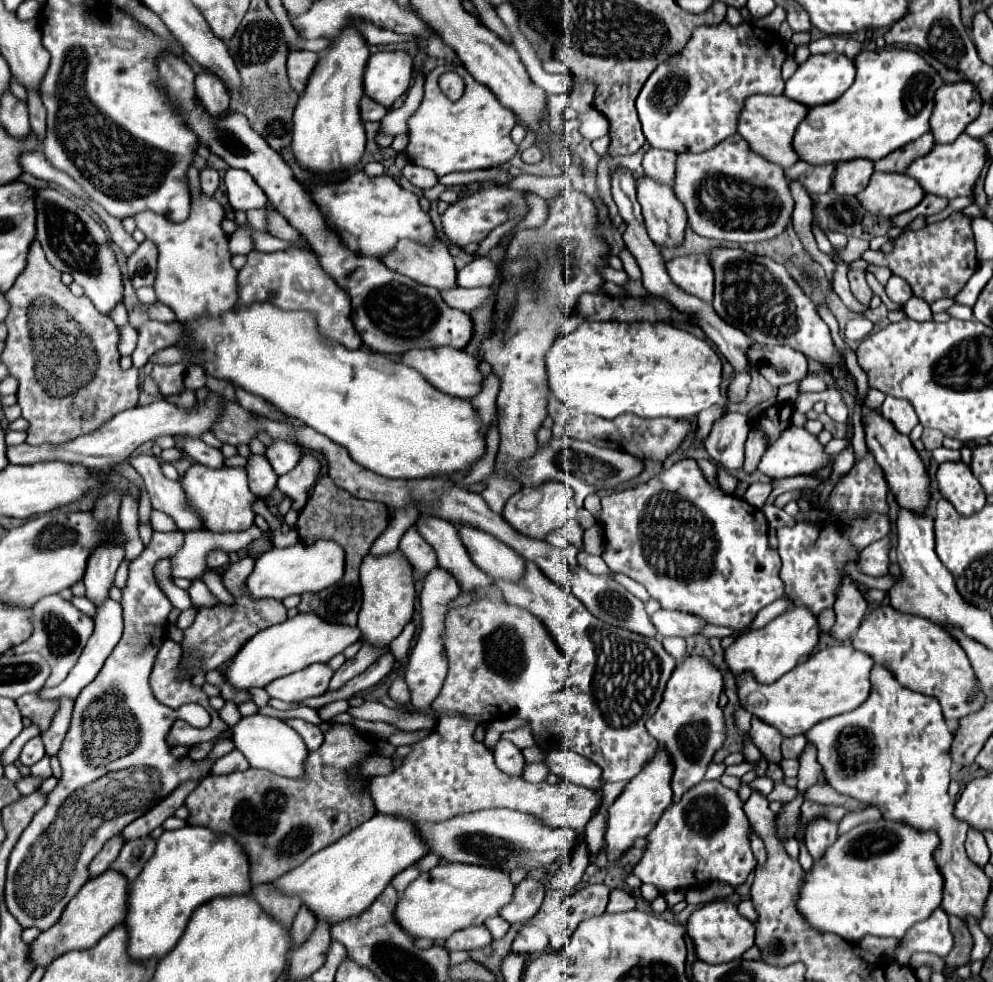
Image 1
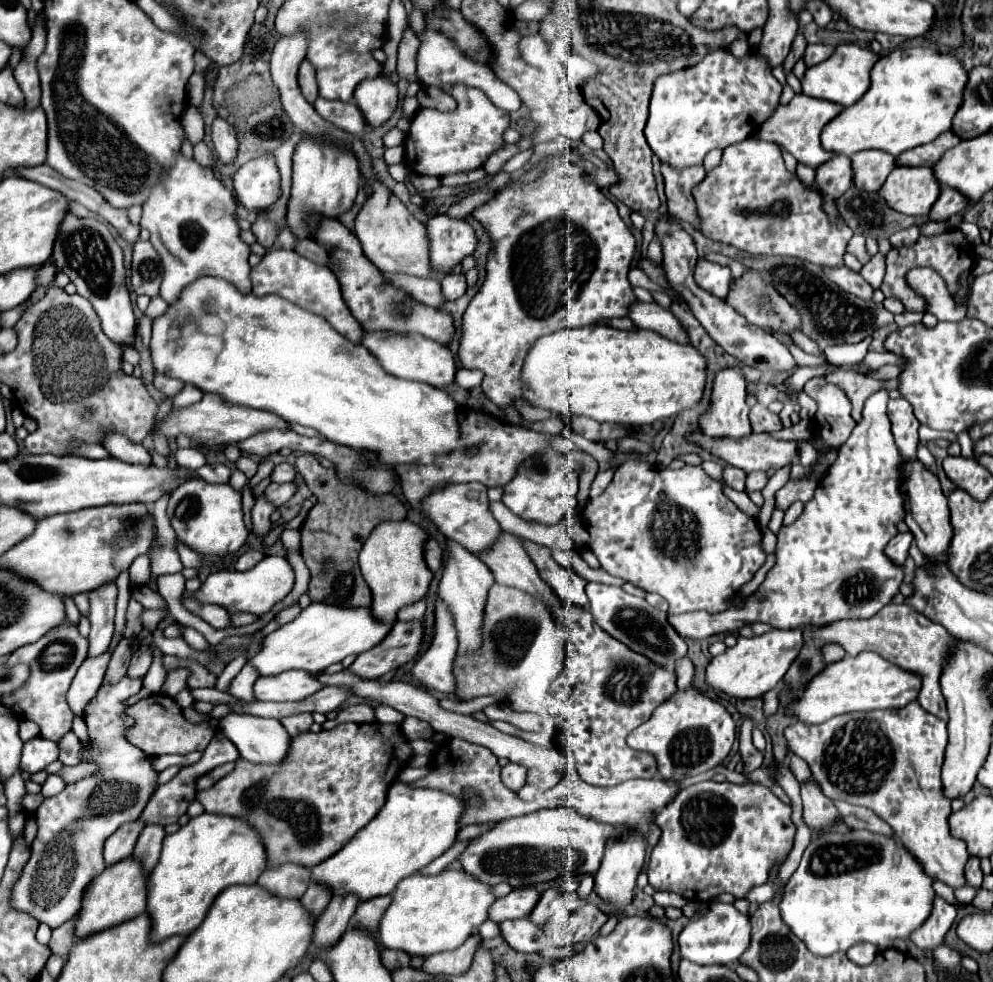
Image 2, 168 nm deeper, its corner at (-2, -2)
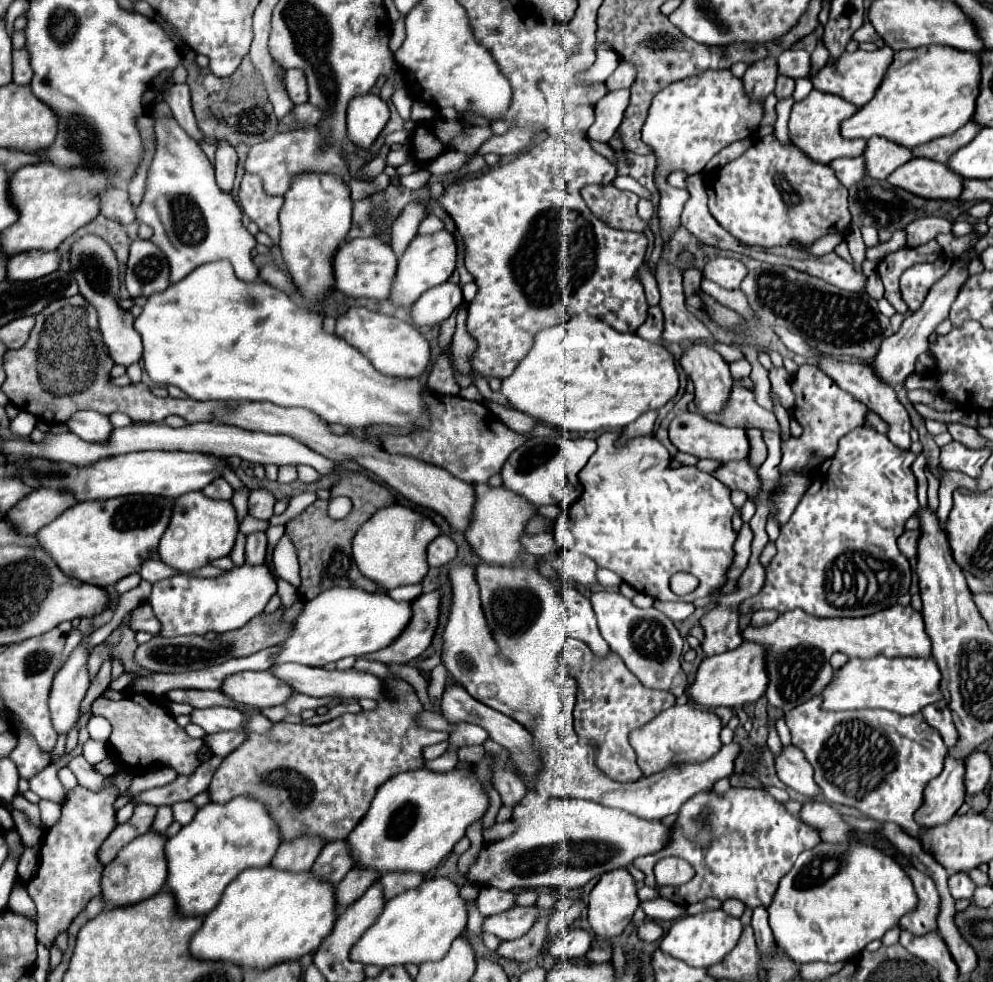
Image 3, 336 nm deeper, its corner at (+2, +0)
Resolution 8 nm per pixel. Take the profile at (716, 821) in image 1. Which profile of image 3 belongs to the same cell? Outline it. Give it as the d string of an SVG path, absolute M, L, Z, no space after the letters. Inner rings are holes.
M732 787L724 797L714 793L700 793L692 797L678 811L678 821L672 827L672 841L666 849L638 857L634 867L646 875L646 885L658 889L660 897L676 905L692 905L706 897L720 901L740 899L746 907L768 907L770 899L782 879L794 865L794 859L806 849L814 849L820 837L814 829L794 819L772 795L762 789ZM662 857L686 859L696 875L680 887L660 887L654 883L654 865Z

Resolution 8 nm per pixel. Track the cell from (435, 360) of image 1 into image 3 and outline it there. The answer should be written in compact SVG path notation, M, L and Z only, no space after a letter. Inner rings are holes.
M350 307L344 315L336 319L336 331L340 339L356 347L368 361L382 373L390 377L418 377L428 369L430 361L430 345L426 337L396 317L382 315L378 311L368 311L366 307Z

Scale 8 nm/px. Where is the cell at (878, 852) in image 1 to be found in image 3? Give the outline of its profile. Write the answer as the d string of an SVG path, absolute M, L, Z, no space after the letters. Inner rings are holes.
M820 843L804 851L782 877L768 905L768 921L776 945L794 963L838 963L860 953L870 941L882 939L902 915L916 907L916 901L906 871L876 847Z

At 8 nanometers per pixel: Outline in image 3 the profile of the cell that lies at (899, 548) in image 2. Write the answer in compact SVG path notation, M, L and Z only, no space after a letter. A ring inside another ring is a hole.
M914 529L914 531L904 531L904 535L898 539L898 547L902 549L902 553L904 553L908 559L916 557L920 535L922 535L920 529Z

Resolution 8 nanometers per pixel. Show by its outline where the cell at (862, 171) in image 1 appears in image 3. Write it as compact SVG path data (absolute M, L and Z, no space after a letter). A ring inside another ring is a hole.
M882 137L868 139L868 147L864 151L868 175L874 179L886 179L892 171L912 159L912 149L902 147L898 143L890 143Z

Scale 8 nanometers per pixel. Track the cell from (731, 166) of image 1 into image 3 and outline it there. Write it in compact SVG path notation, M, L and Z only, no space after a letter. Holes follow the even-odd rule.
M766 135L756 141L742 157L724 165L722 169L710 173L704 181L708 193L708 209L712 217L736 239L746 245L758 247L778 247L790 245L792 239L802 245L810 245L816 239L828 233L844 233L850 225L848 211L848 189L838 183L834 169L830 165L814 163L808 155L804 155L792 141L780 143L776 135Z

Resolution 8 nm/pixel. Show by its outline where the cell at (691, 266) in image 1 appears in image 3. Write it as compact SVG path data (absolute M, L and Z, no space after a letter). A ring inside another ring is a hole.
M716 257L708 261L704 277L718 283L724 289L738 289L742 279L746 277L746 265L732 257Z

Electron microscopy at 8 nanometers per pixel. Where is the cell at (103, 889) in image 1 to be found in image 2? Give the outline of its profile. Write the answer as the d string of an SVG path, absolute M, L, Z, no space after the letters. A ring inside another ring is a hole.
M136 859L118 861L116 865L106 867L104 873L100 873L88 885L88 889L82 897L82 909L74 923L74 935L76 935L76 939L86 939L94 933L100 933L104 929L130 921L134 917L142 915L144 911L146 911L146 877L142 875L140 861L136 861Z

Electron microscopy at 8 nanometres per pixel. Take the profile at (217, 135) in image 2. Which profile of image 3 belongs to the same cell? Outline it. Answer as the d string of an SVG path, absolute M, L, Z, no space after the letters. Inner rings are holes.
M220 141L218 151L216 151L214 169L216 169L216 183L224 193L232 191L234 175L236 175L236 161L238 161L238 157L236 157L236 151L232 149L232 145L226 141Z

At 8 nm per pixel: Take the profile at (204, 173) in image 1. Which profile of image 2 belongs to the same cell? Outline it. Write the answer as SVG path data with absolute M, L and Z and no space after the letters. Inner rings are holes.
M198 143L198 145L194 147L194 161L198 161L198 165L202 165L202 167L214 169L214 157L212 157L212 151L210 151L204 143Z

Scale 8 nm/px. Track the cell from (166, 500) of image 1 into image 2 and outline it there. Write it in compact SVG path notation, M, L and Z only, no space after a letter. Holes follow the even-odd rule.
M118 433L106 435L102 445L110 451L112 457L116 457L116 459L120 459L124 463L132 463L132 465L152 465L152 457L150 457L150 453L142 445L136 445L130 439L120 437Z

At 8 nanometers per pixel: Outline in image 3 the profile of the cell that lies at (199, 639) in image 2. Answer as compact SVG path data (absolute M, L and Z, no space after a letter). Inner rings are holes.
M148 601L140 603L140 605L130 613L128 627L134 629L134 631L148 631L148 633L152 633L152 635L158 635L158 633L160 633L160 623L158 623L158 619L154 617L152 607L150 607Z

